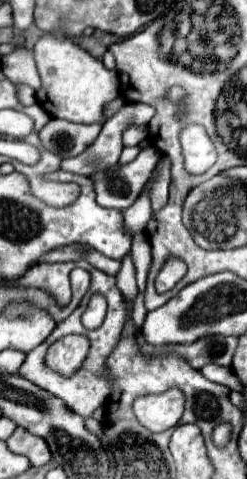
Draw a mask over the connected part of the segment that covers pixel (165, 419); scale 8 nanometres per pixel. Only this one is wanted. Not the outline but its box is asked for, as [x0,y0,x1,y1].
[133,389,183,433]

